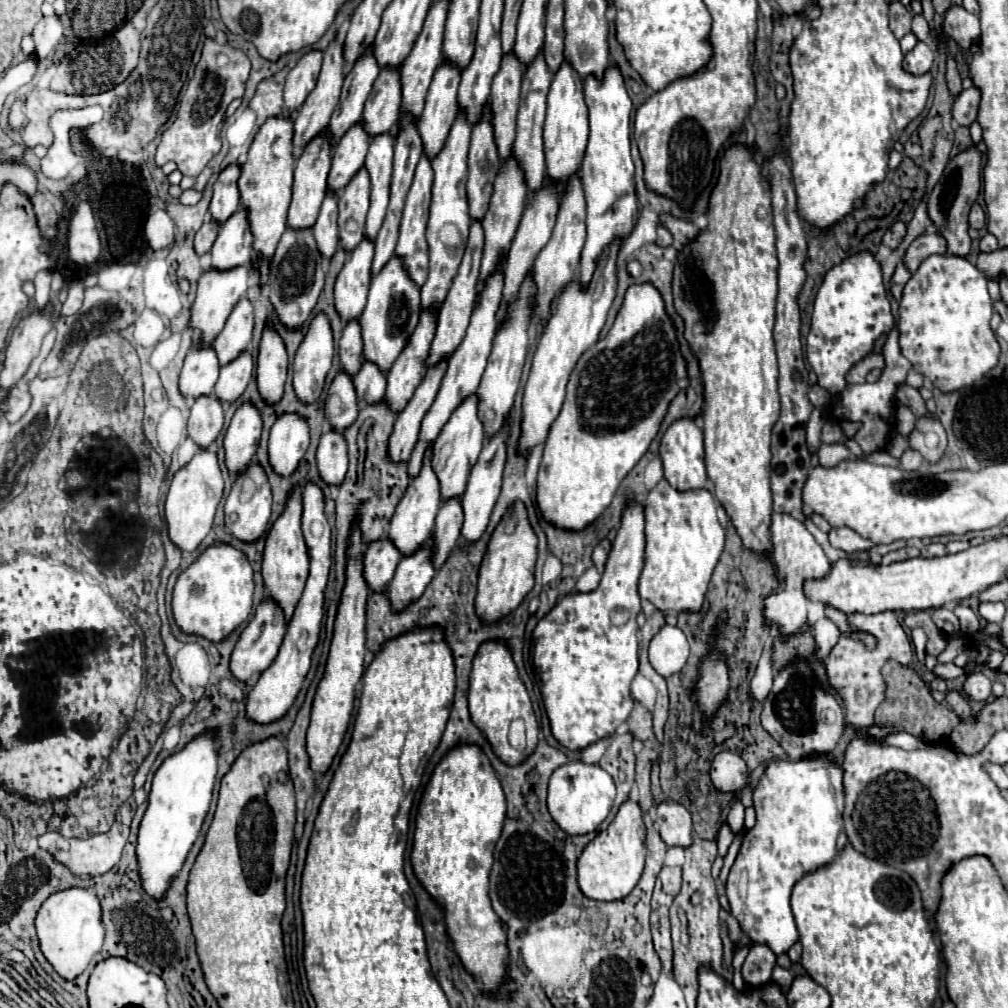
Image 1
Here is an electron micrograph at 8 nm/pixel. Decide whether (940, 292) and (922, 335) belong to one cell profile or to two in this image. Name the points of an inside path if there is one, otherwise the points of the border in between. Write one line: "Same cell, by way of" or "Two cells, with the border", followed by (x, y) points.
Same cell, by way of (941, 316), (940, 337)

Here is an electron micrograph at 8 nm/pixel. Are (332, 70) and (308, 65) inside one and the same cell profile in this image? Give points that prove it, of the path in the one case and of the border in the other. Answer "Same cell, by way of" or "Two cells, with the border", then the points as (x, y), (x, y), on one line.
Two cells, with the border (293, 115), (301, 108), (309, 93), (315, 88), (319, 73), (321, 72), (324, 53)

